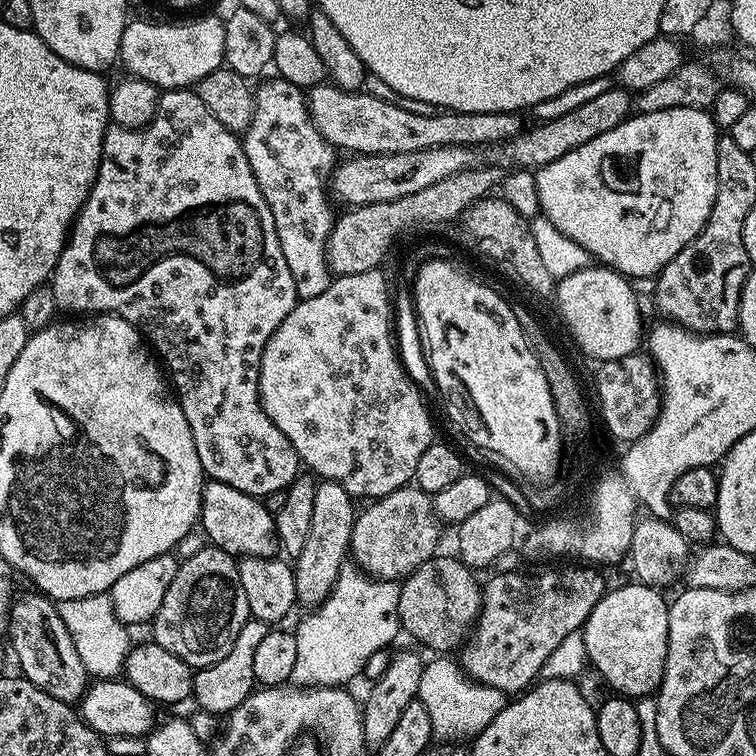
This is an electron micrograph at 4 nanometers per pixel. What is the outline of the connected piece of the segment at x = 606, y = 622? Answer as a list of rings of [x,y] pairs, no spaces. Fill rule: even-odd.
[[[631,582],[621,588],[609,587],[593,612],[583,624],[582,631],[586,642],[586,654],[589,665],[604,675],[606,683],[619,695],[625,698],[648,698],[659,689],[666,666],[666,650],[668,649],[668,606],[664,600],[664,592],[652,588],[649,584]]]

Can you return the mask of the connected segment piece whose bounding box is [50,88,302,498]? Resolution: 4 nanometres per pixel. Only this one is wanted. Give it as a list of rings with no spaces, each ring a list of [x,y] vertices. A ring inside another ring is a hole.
[[[169,88],[161,91],[156,117],[144,128],[109,126],[106,129],[96,181],[92,183],[90,194],[70,229],[56,269],[50,277],[50,287],[57,309],[64,311],[65,308],[68,314],[121,316],[135,326],[151,345],[170,377],[174,395],[182,406],[182,414],[186,414],[186,422],[190,422],[190,434],[194,434],[194,446],[198,450],[196,463],[199,471],[203,475],[205,472],[208,480],[217,480],[226,486],[234,486],[234,490],[242,490],[246,494],[262,498],[274,490],[287,488],[296,479],[302,468],[298,454],[294,446],[290,446],[286,434],[282,434],[282,430],[278,430],[278,426],[270,422],[260,401],[258,386],[262,350],[266,350],[266,342],[270,342],[274,330],[282,326],[282,318],[286,318],[286,314],[294,310],[298,299],[294,277],[290,275],[290,266],[286,266],[286,258],[274,230],[274,214],[270,214],[270,206],[266,198],[262,198],[262,190],[258,190],[258,182],[250,170],[250,162],[246,162],[241,137],[222,126],[222,122],[218,122],[218,118],[214,118],[214,114],[206,110],[202,98],[198,98],[192,88]]]

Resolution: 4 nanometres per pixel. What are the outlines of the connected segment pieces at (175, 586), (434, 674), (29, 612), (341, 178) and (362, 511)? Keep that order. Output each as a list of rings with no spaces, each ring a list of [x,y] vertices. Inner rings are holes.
[[[207,547],[198,549],[181,563],[166,590],[166,598],[162,598],[162,606],[158,606],[156,619],[150,624],[155,644],[170,650],[170,654],[182,658],[194,670],[222,662],[250,618],[236,569],[237,557],[218,547]]]
[[[444,654],[425,663],[418,699],[426,706],[426,714],[430,714],[433,737],[440,742],[460,742],[463,736],[476,737],[483,728],[490,726],[490,722],[494,722],[506,703],[505,693],[469,679],[461,665]]]
[[[32,594],[36,596],[20,596],[17,595],[11,603],[11,608],[8,611],[6,621],[6,628],[8,628],[8,640],[12,643],[12,652],[16,655],[16,664],[18,667],[19,675],[24,679],[34,682],[34,686],[38,686],[38,690],[46,690],[46,694],[50,694],[50,698],[58,698],[58,702],[66,702],[73,706],[79,705],[81,698],[84,696],[84,691],[88,689],[90,683],[90,670],[82,662],[82,658],[78,658],[78,650],[74,650],[74,638],[70,638],[70,630],[66,630],[66,622],[64,621],[63,611],[53,601],[49,600],[43,594]]]
[[[442,145],[440,148],[430,148],[418,150],[416,153],[394,153],[386,154],[385,156],[365,156],[363,154],[353,155],[351,158],[341,159],[336,167],[330,173],[330,192],[334,197],[335,203],[340,206],[359,206],[362,204],[377,204],[378,202],[394,202],[398,198],[406,198],[406,194],[418,194],[418,190],[426,190],[426,186],[434,186],[434,182],[442,182],[442,178],[450,178],[452,174],[458,174],[467,168],[475,168],[481,163],[481,154],[475,147],[464,147],[462,145]]]
[[[405,486],[359,509],[350,556],[354,564],[374,580],[400,582],[437,555],[440,528],[442,524],[436,519],[433,497],[415,486]]]

